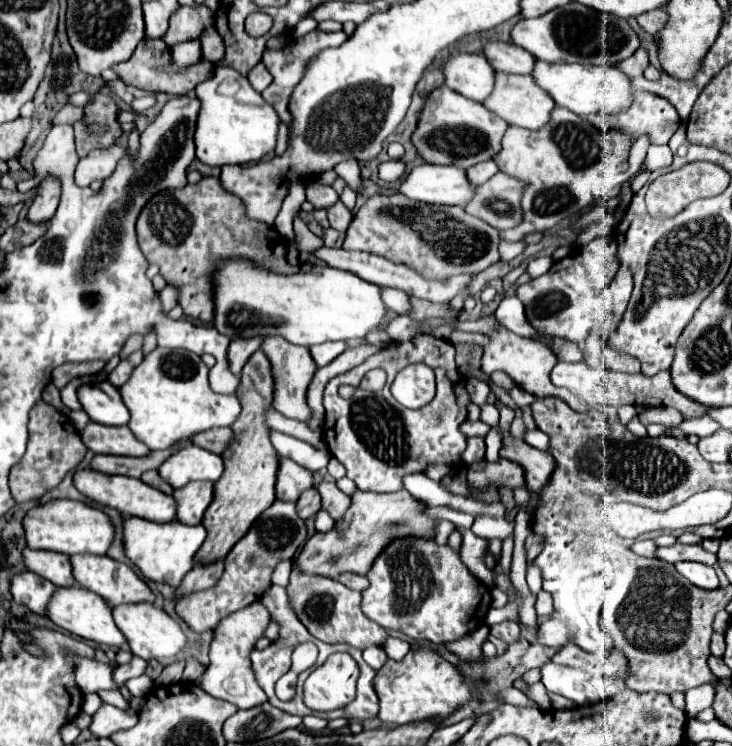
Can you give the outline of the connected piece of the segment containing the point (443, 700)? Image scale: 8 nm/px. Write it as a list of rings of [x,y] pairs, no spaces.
[[[422,647],[420,651],[410,651],[402,661],[390,661],[376,673],[374,689],[380,697],[378,719],[382,723],[406,725],[416,721],[442,721],[450,713],[466,705],[476,689],[484,687],[486,681],[480,677],[470,677],[462,673],[456,665],[442,659],[434,649]]]

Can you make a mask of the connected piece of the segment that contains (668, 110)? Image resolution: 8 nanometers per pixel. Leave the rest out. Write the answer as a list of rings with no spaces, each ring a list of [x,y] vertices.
[[[636,91],[634,103],[630,111],[624,111],[622,115],[590,115],[586,117],[600,129],[612,129],[620,127],[628,133],[634,131],[636,137],[648,133],[652,137],[652,143],[664,145],[670,141],[670,135],[680,125],[678,113],[674,111],[674,105],[670,105],[668,99],[662,99],[660,95],[654,95],[650,91]]]

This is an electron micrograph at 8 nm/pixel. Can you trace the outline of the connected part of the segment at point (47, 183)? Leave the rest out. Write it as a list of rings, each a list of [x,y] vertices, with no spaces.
[[[46,177],[40,185],[40,193],[28,209],[26,219],[30,223],[46,223],[56,213],[60,201],[60,181],[56,177]]]

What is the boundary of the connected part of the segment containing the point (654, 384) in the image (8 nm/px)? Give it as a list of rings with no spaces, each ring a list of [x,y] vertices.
[[[560,361],[552,373],[552,383],[558,387],[566,387],[572,393],[576,393],[578,397],[582,397],[584,401],[588,401],[590,405],[598,407],[622,407],[622,405],[638,405],[644,409],[652,407],[652,395],[664,405],[664,407],[674,407],[682,413],[684,419],[692,419],[692,417],[702,417],[708,411],[712,411],[712,407],[702,407],[700,403],[694,403],[692,399],[684,399],[684,395],[680,391],[674,391],[672,379],[670,379],[670,369],[660,371],[652,377],[642,375],[642,373],[620,373],[620,371],[610,371],[610,369],[592,369],[588,363],[566,363]]]

